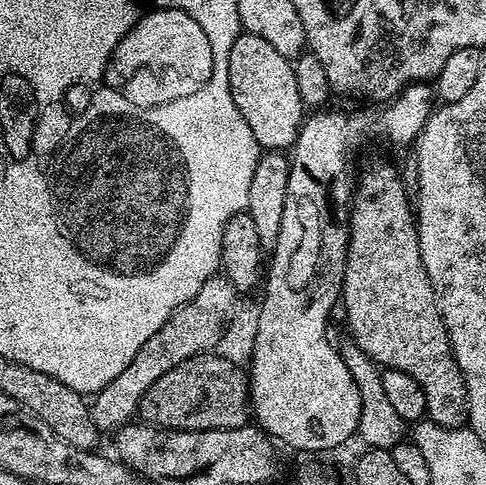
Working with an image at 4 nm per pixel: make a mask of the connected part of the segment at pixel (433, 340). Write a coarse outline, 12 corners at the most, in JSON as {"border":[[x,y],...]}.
{"border":[[399,166],[359,172],[340,294],[349,336],[470,420]]}

